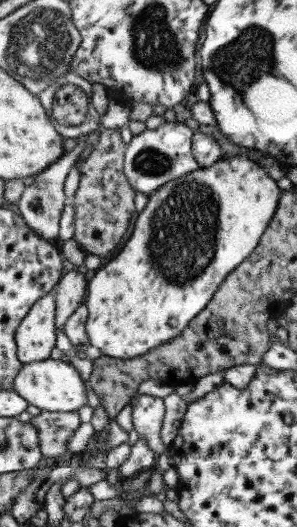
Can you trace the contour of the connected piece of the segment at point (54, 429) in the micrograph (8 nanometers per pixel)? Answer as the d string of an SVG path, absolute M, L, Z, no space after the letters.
M41 411L39 415L28 420L38 433L45 462L70 460L68 441L82 425L78 412Z

